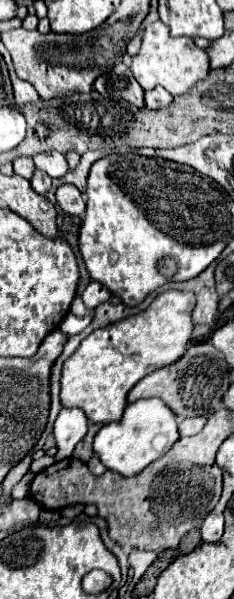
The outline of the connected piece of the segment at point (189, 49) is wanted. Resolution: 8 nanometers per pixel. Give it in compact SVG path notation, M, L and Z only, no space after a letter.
M156 21L144 29L140 53L132 57L130 67L142 89L154 89L156 85L162 85L168 93L182 95L196 81L204 79L210 73L210 59L208 53L196 47L196 43L190 37L170 37L168 27L162 21Z

